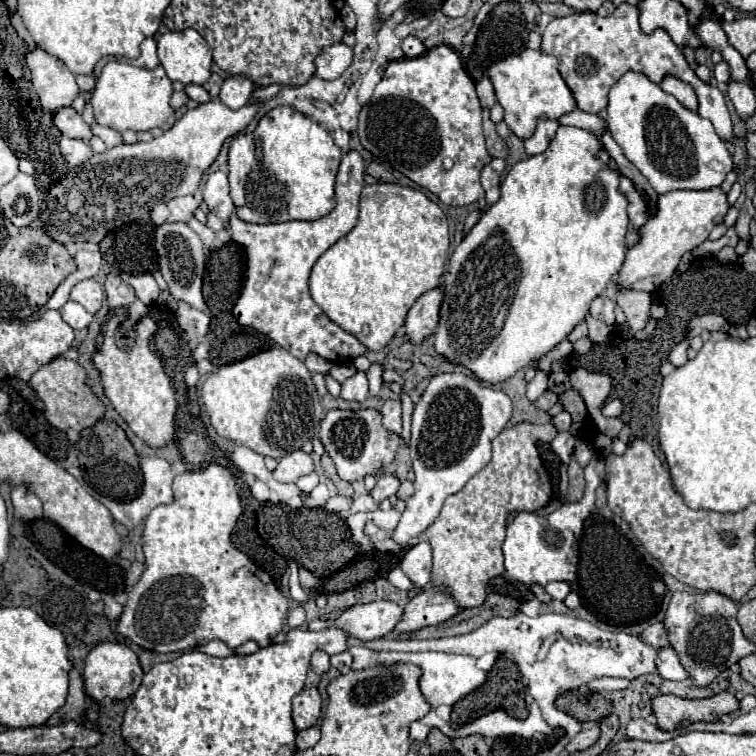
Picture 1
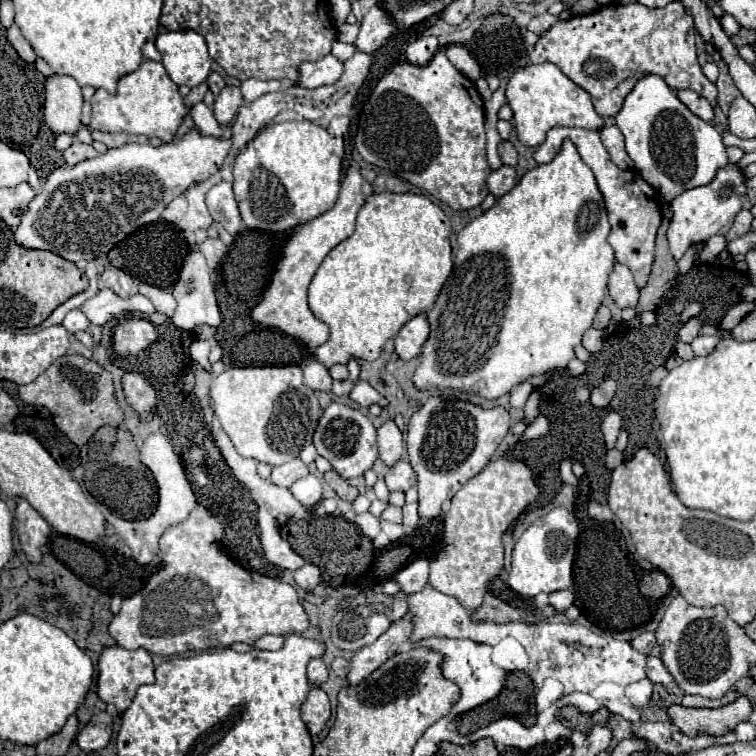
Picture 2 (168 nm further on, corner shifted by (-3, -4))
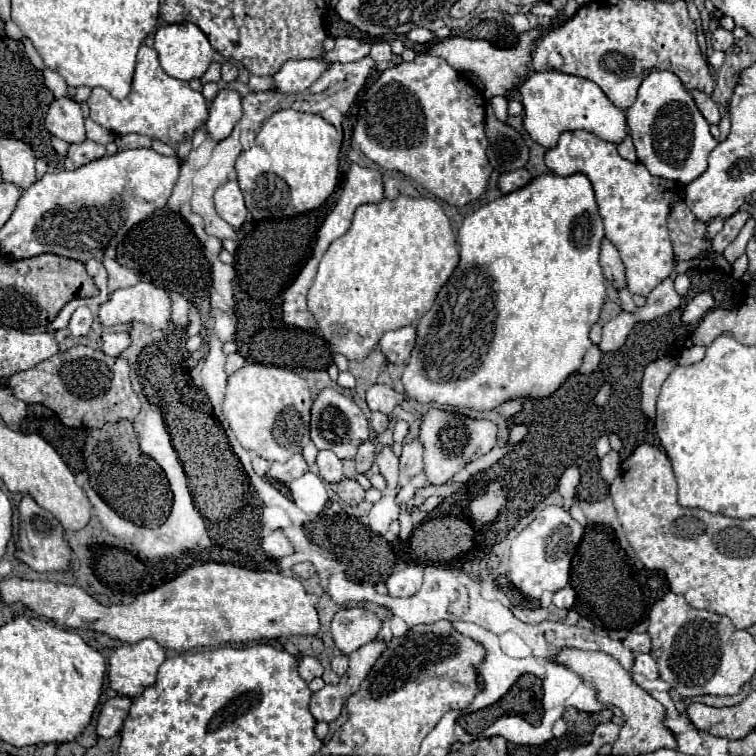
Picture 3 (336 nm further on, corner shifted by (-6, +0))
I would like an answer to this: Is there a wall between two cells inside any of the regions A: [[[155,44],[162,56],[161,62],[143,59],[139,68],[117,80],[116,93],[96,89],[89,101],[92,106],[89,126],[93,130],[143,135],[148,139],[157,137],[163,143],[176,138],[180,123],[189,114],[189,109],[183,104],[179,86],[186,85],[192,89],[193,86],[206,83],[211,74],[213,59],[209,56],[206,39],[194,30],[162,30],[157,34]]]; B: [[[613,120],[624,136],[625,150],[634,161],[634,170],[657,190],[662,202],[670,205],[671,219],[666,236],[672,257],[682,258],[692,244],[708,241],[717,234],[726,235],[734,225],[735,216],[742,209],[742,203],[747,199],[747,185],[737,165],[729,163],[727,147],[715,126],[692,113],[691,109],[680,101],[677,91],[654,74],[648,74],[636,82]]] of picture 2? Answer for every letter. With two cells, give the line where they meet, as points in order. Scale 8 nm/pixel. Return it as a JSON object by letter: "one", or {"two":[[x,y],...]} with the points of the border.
{"A":{"two":[[161,62],[169,77],[178,86]]},"B":{"two":[[729,163],[708,183],[685,189],[668,202]]}}

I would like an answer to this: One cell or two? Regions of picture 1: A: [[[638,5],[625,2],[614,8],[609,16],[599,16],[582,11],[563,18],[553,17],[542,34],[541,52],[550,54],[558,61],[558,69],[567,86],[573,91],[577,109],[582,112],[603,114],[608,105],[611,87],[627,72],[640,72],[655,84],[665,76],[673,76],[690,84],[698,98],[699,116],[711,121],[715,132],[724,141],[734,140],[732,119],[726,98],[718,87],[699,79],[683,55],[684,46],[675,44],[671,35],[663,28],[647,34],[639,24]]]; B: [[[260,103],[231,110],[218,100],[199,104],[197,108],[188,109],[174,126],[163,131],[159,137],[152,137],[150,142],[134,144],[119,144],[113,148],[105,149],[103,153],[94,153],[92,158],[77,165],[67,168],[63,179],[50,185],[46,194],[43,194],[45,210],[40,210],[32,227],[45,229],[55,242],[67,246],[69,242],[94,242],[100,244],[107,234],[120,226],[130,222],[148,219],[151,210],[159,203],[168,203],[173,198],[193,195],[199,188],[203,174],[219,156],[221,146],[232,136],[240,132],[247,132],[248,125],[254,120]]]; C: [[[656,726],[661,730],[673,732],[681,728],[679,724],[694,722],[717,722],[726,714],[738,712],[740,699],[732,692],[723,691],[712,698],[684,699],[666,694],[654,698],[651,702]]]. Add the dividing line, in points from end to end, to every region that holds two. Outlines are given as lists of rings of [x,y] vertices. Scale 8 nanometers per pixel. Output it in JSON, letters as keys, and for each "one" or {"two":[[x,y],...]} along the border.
{"A":"one","B":"one","C":"one"}

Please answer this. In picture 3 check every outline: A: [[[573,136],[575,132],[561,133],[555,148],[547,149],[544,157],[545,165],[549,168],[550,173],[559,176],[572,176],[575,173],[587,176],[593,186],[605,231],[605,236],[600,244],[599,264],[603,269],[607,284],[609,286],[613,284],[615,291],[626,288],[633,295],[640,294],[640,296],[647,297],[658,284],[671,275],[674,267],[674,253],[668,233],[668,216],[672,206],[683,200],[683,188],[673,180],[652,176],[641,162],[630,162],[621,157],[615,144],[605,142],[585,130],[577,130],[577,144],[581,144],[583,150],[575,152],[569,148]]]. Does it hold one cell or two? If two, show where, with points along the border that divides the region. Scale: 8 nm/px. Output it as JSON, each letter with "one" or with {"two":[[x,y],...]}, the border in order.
{"A":{"two":[[604,238],[606,237],[609,240],[620,255],[626,287]]}}

